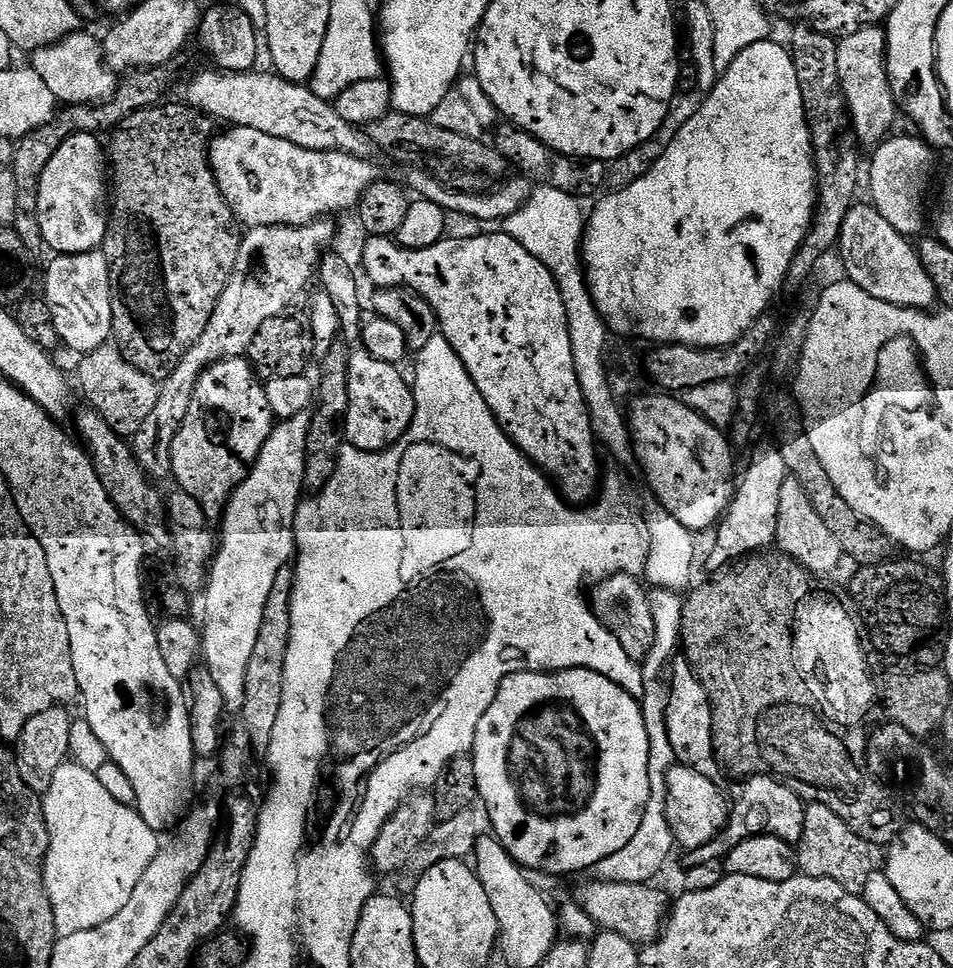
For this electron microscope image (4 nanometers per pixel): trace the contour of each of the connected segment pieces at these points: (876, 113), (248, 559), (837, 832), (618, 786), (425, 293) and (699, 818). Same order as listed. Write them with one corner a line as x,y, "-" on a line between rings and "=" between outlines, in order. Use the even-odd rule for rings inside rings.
872,25
843,37
836,48
839,84
851,114
856,139
863,147
875,148
891,135
898,117
898,105
889,80
887,33
883,27
=
308,412
281,419
262,446
248,477
236,487
219,525
218,547
211,559
204,600
202,664
222,694
225,713
239,715
246,694
246,666
258,642
266,601
274,578
296,552
296,510
302,503
306,434
312,425
=
809,803
804,809
804,833
798,845
798,860
804,864
809,873
819,874
822,878
838,882
850,892
859,893
874,871
873,865
868,865
867,852
870,851
868,841
850,830
837,820
836,812
825,804
=
567,668
565,672
519,672
510,674
500,684
490,710
486,710
486,714
482,714
482,722
478,722
478,734
474,738
470,755
474,762
478,800
481,805
484,803
484,808
488,811
488,820
493,828
491,831
521,868
532,874
545,872
548,876
572,876
575,872
586,871
587,868
588,871
595,869
596,864
602,862
604,858
617,853
630,843
630,838
634,837
638,826
642,823
647,799
650,798
647,743
640,741
639,744
635,734
624,729
624,727
643,729
640,703
637,697
622,690
622,686
610,682
610,678
585,668
=
492,230
489,236
468,236
465,240
451,240
445,238
439,240
434,246
426,246
422,250
410,250
397,244
391,236
368,236
364,244
364,272
372,286
379,288
408,288
421,295
433,308
436,318
439,320
439,335
446,337
450,346
454,346
454,354
462,358
474,386
478,386
478,394
486,398
486,406
496,415
496,421
500,423
500,429
506,433
513,444
552,481
565,501
572,506
584,506
597,495
602,484
602,471
600,472
600,460
596,457
598,443
595,432
591,426
590,414
586,402
583,401
582,387
579,386
578,375
575,373
573,351
570,344
570,331
567,326
566,306
562,306
562,294
558,290
558,282
526,246
514,242
503,230
=
676,764
666,778
666,820
673,832
675,843
684,850
704,848
729,824
730,800
715,780
690,770
684,764

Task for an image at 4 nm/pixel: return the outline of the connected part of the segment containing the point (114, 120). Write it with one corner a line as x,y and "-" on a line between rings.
146,68
140,71
130,71
117,83
116,92
111,99
103,103
69,104
61,107
50,122
46,122
38,130
20,137
18,147
13,151
10,170
14,174
14,186
18,186
18,202
16,203
16,219
14,227
18,238
28,247
28,251
36,254
39,248
45,247
42,230
38,226
36,207
38,206
38,190
40,179
54,154
58,154
58,146
66,138
79,132
93,134
111,133
130,114
141,112
144,108
155,108
165,99
168,87
172,84
172,68

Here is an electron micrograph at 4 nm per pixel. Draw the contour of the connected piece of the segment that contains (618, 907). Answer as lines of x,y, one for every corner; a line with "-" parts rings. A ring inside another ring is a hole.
593,879
580,892
580,908
593,920
597,929
621,934
637,946
652,944
663,933
672,900
660,888
649,883
616,883

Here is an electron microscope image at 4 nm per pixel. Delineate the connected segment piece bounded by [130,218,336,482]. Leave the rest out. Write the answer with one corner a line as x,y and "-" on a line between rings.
328,218
318,219
312,224
298,225
274,225
258,226
248,228
243,233
238,250
238,262
234,262
234,270
226,282
226,290
218,298
214,306
214,314
210,314
210,322
206,322
206,330
202,330
202,338
190,346
190,350
178,362
178,366
168,376
163,377
160,384
158,402
154,405
154,410
150,418
146,418
142,430
130,438
132,453
138,458
144,473
153,481
169,479
172,476
172,451
174,450
174,438
186,422
186,414
190,414
190,406
194,398
194,390
198,386
198,378
201,374
215,364
218,360
234,360
244,358
248,355
248,347
254,342
254,334
258,334
258,329
264,325
269,318
274,318
274,314
282,314
293,307
292,304
304,292
304,287
308,283
313,283
317,275
322,257
329,251
332,239
336,236
336,228

